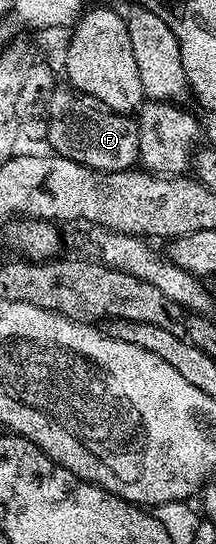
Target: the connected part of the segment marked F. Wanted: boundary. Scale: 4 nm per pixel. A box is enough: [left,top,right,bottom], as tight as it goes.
[45,85,139,172]

